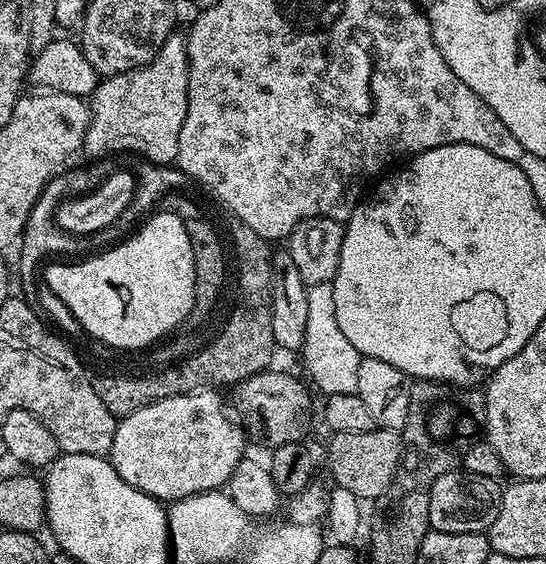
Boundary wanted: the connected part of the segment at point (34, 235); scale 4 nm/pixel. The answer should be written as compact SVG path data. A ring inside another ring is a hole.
M92 160L89 166L76 166L65 169L56 175L51 182L44 185L44 191L38 196L34 208L24 225L24 232L19 239L20 246L20 278L18 274L18 290L25 299L32 300L36 294L36 265L39 264L40 258L47 254L60 254L63 250L68 250L74 242L73 235L65 233L56 223L56 210L58 205L69 196L85 194L105 179L106 169L104 170L103 161ZM21 290L21 291L20 291Z

